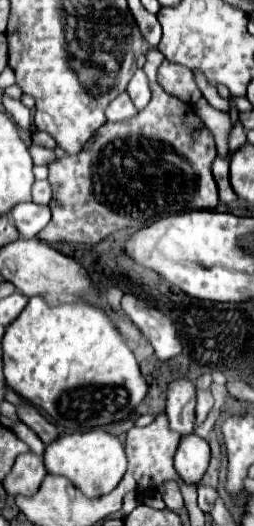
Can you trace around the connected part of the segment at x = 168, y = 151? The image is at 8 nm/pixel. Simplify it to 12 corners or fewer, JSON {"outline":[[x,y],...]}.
{"outline":[[143,71],[153,97],[49,165],[39,241],[215,209],[215,137]]}

